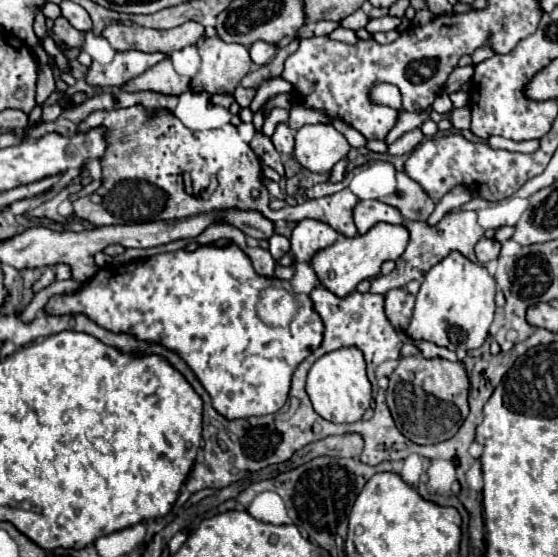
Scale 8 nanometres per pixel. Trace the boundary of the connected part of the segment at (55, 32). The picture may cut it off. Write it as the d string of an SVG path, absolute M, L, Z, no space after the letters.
M59 16L53 24L53 30L51 30L51 38L55 40L57 46L67 46L67 48L79 48L85 44L85 32L79 32L75 30L63 16Z

